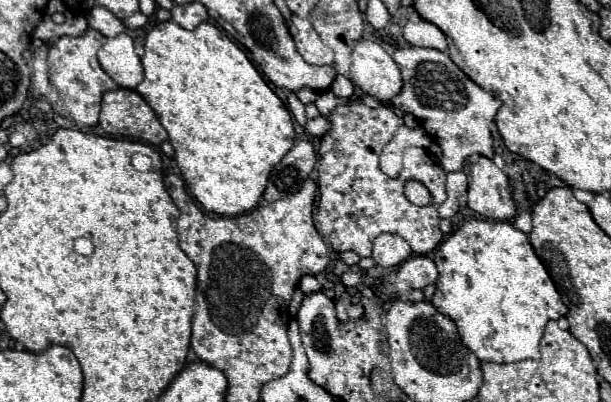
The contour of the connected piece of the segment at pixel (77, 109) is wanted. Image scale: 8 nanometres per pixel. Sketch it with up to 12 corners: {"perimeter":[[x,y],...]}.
{"perimeter":[[98,31],[60,37],[50,81],[70,115],[98,123],[116,83],[96,59]]}

